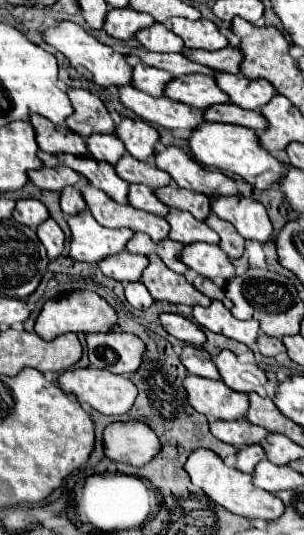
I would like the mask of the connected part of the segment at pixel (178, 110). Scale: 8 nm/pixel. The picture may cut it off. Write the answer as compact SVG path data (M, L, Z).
M120 87L118 89L120 101L132 109L140 119L148 123L162 125L166 129L196 129L204 123L204 111L194 109L190 105L184 105L180 101L168 99L168 97L150 97L134 87Z

